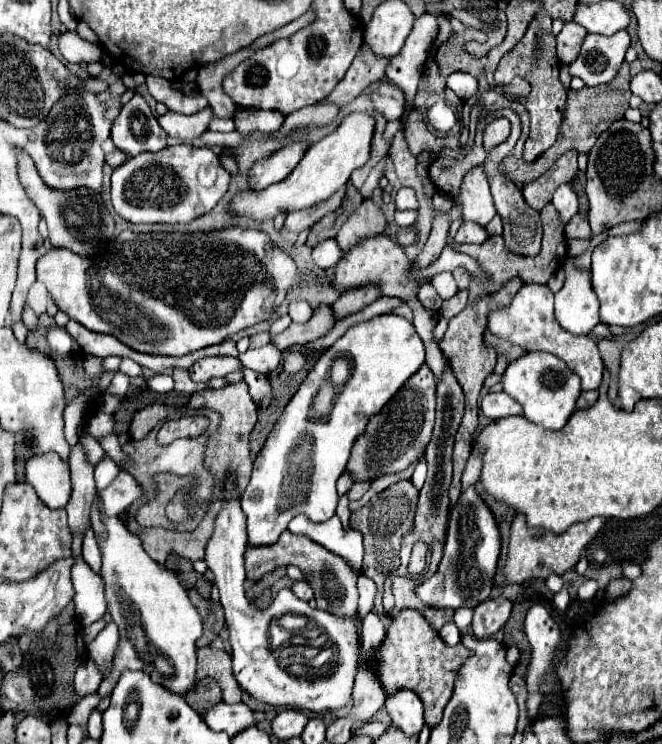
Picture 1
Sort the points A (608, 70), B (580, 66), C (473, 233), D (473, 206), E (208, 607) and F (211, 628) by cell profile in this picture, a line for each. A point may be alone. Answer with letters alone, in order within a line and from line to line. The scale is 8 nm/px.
A B
C
D
E F

